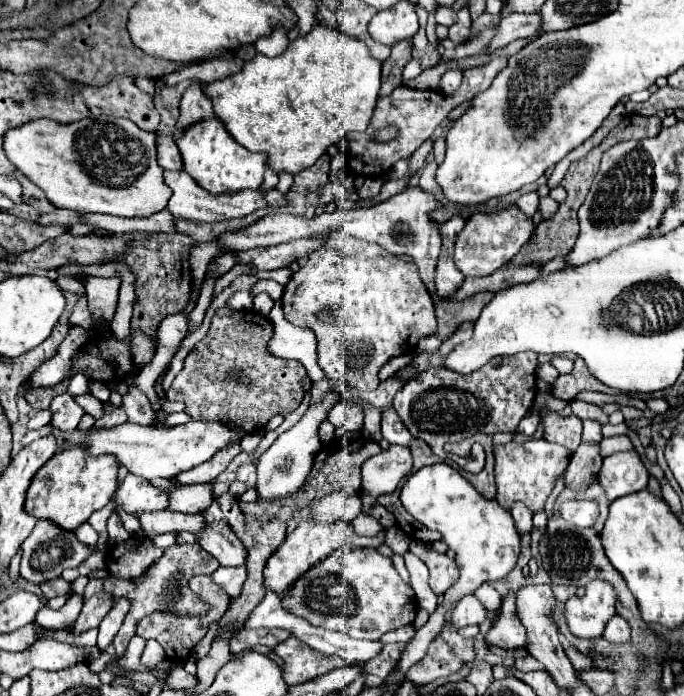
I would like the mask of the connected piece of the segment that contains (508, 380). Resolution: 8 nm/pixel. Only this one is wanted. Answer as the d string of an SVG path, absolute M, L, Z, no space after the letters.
M528 351L508 357L494 357L484 367L468 375L444 367L426 369L404 383L402 391L396 393L394 397L394 409L400 415L406 429L412 433L412 437L426 441L434 453L442 453L442 447L446 443L462 441L476 433L494 435L500 431L516 431L520 419L532 409L532 399L536 395L536 367L538 367L538 355Z

